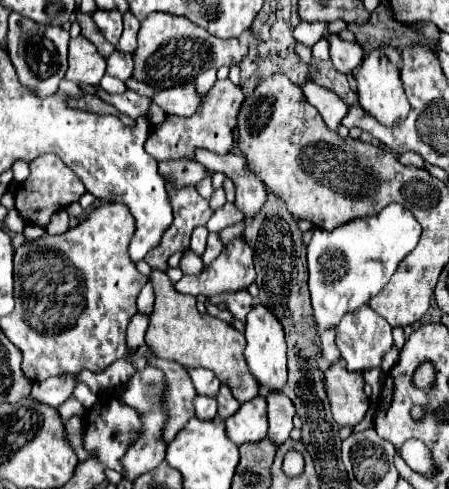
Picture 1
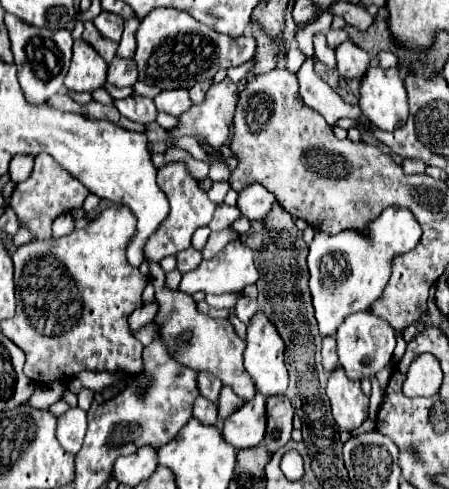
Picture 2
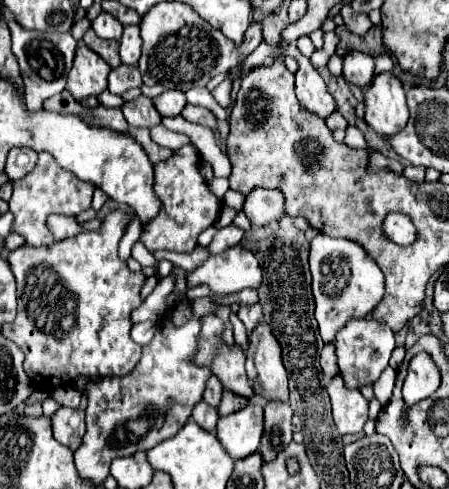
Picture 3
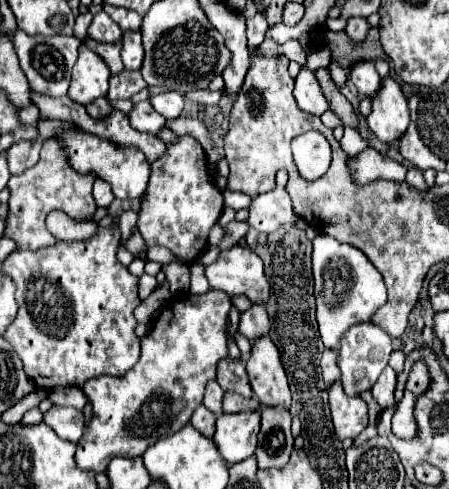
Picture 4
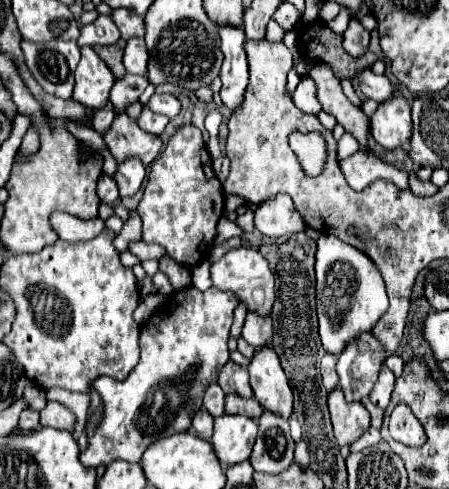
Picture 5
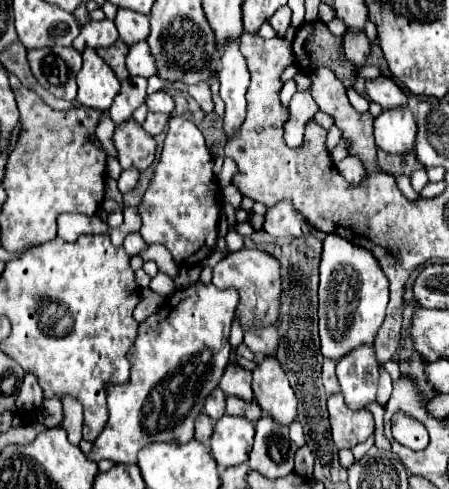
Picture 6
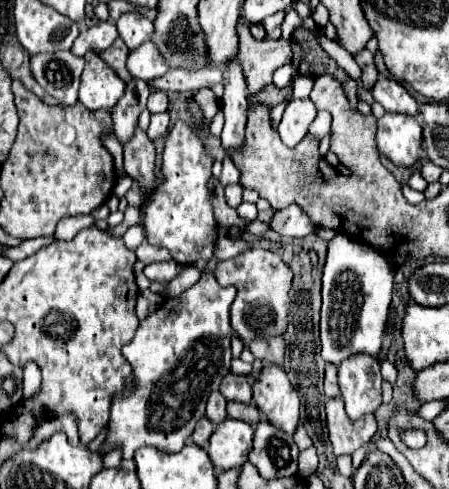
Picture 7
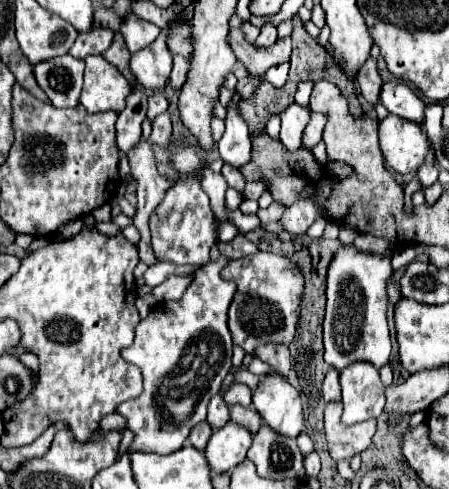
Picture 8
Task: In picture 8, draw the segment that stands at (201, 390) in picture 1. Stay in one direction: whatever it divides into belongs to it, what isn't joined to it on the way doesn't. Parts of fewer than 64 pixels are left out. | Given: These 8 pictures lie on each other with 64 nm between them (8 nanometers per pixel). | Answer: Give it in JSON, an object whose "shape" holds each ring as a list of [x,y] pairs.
{"shape":[[[220,394],[212,396],[212,400],[208,404],[208,424],[214,430],[220,430],[228,420],[230,420],[230,416],[228,416],[228,406],[226,406],[224,398]]]}

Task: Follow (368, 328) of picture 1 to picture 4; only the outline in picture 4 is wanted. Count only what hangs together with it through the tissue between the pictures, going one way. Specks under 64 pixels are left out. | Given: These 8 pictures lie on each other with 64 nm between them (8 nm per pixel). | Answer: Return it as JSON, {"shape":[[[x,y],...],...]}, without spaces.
{"shape":[[[374,322],[368,324],[354,324],[354,328],[348,328],[348,332],[340,338],[338,348],[338,366],[342,370],[342,386],[348,396],[358,396],[364,390],[370,390],[382,370],[388,366],[390,352],[394,350],[392,338]]]}

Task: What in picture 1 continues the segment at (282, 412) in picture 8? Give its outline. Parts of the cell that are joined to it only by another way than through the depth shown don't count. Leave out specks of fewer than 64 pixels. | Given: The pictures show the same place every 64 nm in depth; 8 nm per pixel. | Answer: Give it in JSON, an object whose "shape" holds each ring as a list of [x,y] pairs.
{"shape":[[[256,302],[252,312],[246,316],[246,362],[254,378],[260,382],[266,390],[280,390],[286,384],[286,340],[284,340],[284,328],[278,322],[278,318],[272,314],[270,308],[264,308],[264,304]]]}

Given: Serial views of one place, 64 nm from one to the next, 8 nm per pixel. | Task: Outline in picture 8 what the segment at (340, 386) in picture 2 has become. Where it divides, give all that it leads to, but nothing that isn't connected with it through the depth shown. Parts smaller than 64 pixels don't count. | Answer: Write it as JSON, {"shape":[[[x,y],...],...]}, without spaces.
{"shape":[[[340,402],[326,404],[324,426],[328,450],[334,460],[350,460],[354,454],[364,452],[372,444],[372,436],[376,432],[376,420],[366,420],[354,426],[346,426],[340,422]]]}

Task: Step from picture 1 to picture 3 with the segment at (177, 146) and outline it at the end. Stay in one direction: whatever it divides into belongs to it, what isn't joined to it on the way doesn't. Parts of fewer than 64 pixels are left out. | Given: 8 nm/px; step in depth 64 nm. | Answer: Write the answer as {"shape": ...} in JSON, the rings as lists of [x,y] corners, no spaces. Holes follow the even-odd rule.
{"shape":[[[224,78],[224,80],[212,90],[214,100],[216,100],[224,110],[230,110],[230,106],[232,106],[230,92],[232,92],[232,80],[230,80],[230,78]],[[188,104],[188,106],[186,106],[186,110],[182,112],[182,118],[184,118],[184,120],[188,120],[188,122],[194,122],[194,124],[208,126],[210,130],[216,130],[216,116],[214,116],[214,112],[212,112],[212,110],[208,110],[208,108]]]}

